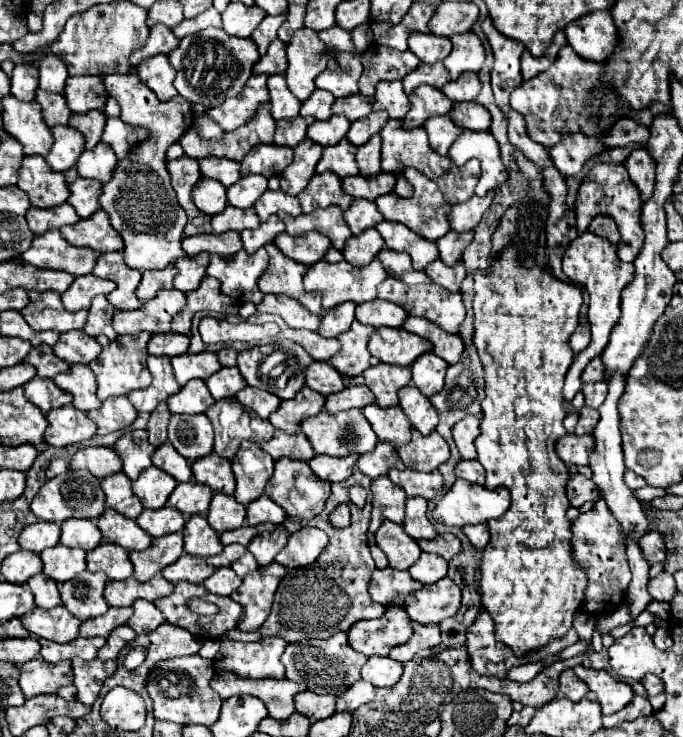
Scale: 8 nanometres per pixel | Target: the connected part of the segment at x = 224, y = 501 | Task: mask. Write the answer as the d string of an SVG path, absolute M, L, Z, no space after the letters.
M215 493L211 499L207 519L209 519L209 525L217 533L225 533L225 531L237 529L245 523L245 507L241 503L237 503L233 495Z

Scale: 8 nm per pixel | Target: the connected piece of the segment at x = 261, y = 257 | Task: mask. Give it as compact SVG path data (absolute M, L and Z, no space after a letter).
M261 247L253 255L245 253L245 249L235 253L235 257L211 255L207 275L215 277L221 283L225 295L235 297L241 303L251 301L257 305L263 299L263 293L257 287L257 277L265 271L267 261L269 257L265 247Z

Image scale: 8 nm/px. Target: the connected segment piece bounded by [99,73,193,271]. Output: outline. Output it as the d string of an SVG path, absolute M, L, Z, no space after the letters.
M135 73L123 77L105 77L105 89L119 103L121 119L135 127L147 127L151 137L115 167L113 179L103 185L99 203L109 213L113 229L125 241L125 263L139 271L163 269L185 255L181 247L181 235L187 217L171 187L171 177L167 171L167 149L177 143L191 127L193 109L189 101L179 95L171 101L159 101Z

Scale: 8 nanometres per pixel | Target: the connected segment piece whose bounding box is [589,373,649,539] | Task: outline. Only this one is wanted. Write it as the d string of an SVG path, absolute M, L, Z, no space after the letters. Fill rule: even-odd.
M613 373L611 381L609 381L609 393L607 399L603 401L603 405L599 407L599 423L593 431L595 437L595 453L591 455L591 471L593 471L593 483L599 487L601 497L607 501L609 509L613 511L613 515L617 517L617 521L621 523L623 535L627 539L641 539L647 531L649 531L649 523L643 515L641 503L637 501L637 497L633 495L633 491L625 485L623 481L623 473L625 473L625 463L623 463L623 449L621 449L621 435L619 435L619 411L617 411L617 401L623 395L625 389L625 375L623 373Z

